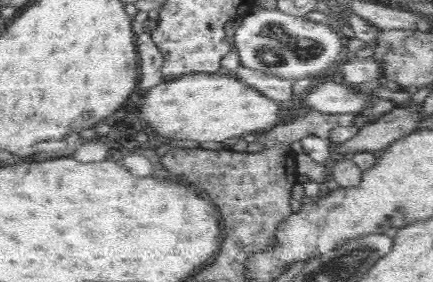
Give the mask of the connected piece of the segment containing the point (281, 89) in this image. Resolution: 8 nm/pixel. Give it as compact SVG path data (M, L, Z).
M242 65L235 72L236 77L244 80L246 84L252 84L266 96L273 97L274 100L287 107L295 107L297 100L294 97L294 78L282 78L271 74L264 74L258 71L250 71Z

